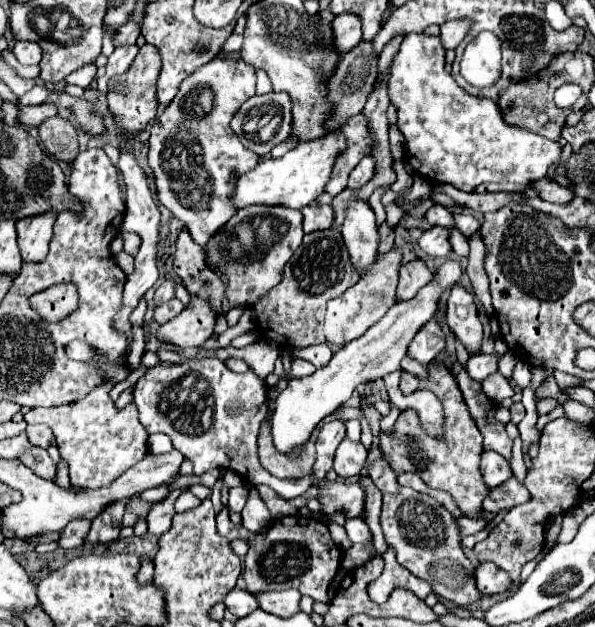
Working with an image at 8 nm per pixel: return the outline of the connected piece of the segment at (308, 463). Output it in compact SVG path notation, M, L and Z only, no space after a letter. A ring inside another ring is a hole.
M262 422L260 434L258 434L258 458L260 464L278 478L300 478L312 474L312 464L316 460L314 450L314 436L302 448L282 454L274 448L272 436L270 436L270 422Z

